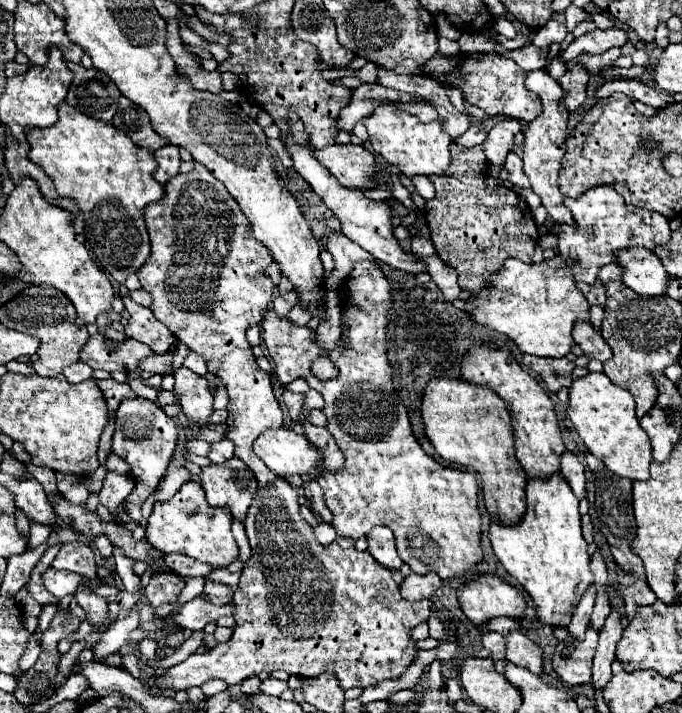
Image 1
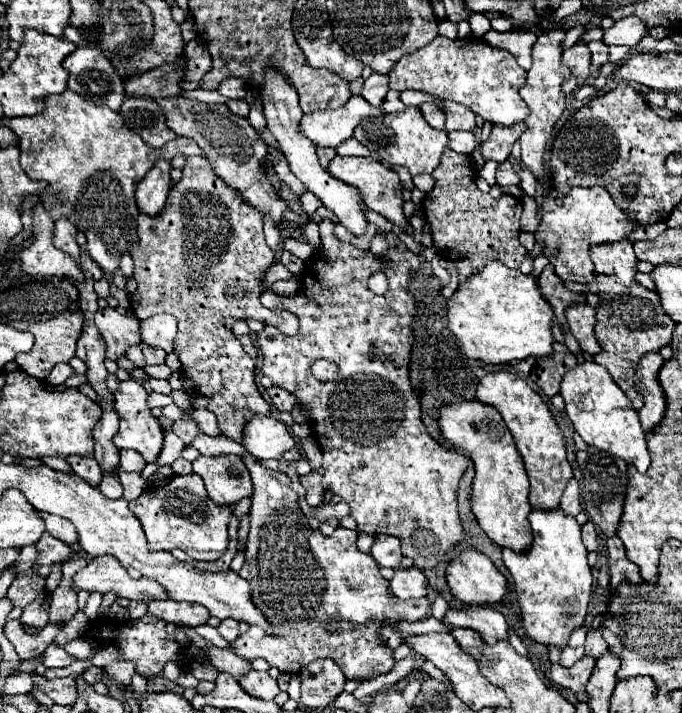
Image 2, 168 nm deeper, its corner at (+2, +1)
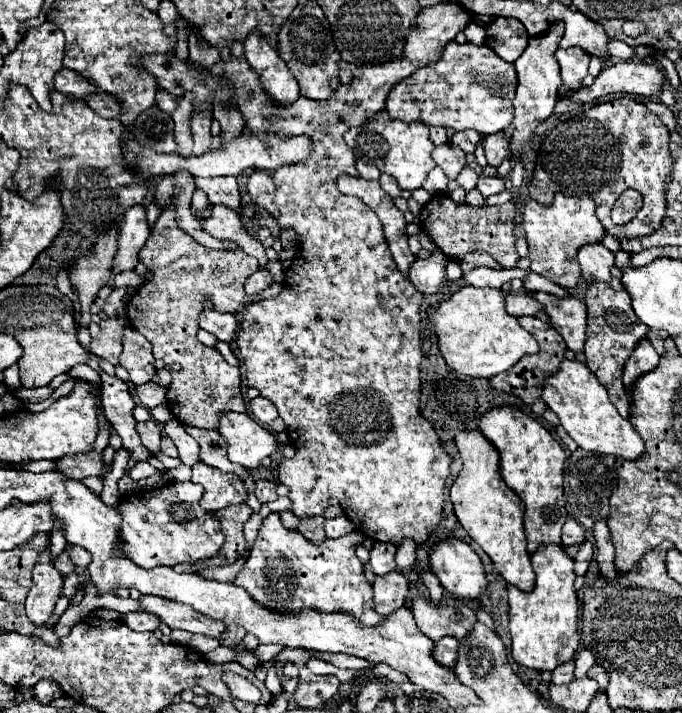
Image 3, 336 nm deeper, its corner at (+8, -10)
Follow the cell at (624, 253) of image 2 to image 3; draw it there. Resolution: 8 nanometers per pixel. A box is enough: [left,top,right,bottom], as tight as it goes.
[578,244,614,282]

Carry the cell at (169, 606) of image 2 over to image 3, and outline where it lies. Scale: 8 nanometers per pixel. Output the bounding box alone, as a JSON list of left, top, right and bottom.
[124,612,162,632]

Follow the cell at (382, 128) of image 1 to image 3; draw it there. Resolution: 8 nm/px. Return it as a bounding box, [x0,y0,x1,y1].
[344,114,434,190]

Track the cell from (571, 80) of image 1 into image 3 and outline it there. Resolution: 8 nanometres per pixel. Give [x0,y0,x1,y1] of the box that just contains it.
[556,46,590,98]

